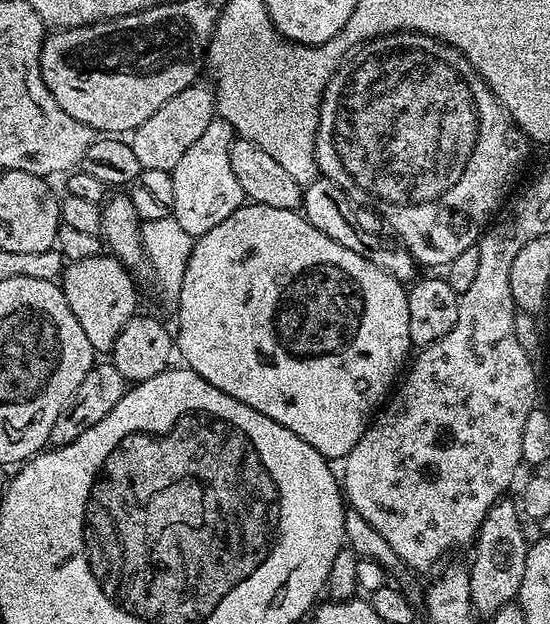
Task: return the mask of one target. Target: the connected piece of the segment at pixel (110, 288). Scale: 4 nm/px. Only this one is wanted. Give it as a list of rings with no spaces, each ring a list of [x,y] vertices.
[[[107,252],[64,265],[61,275],[63,295],[69,300],[69,308],[73,316],[77,316],[77,324],[81,324],[96,355],[110,355],[121,328],[137,312],[135,282],[131,278],[134,278],[132,271]]]

